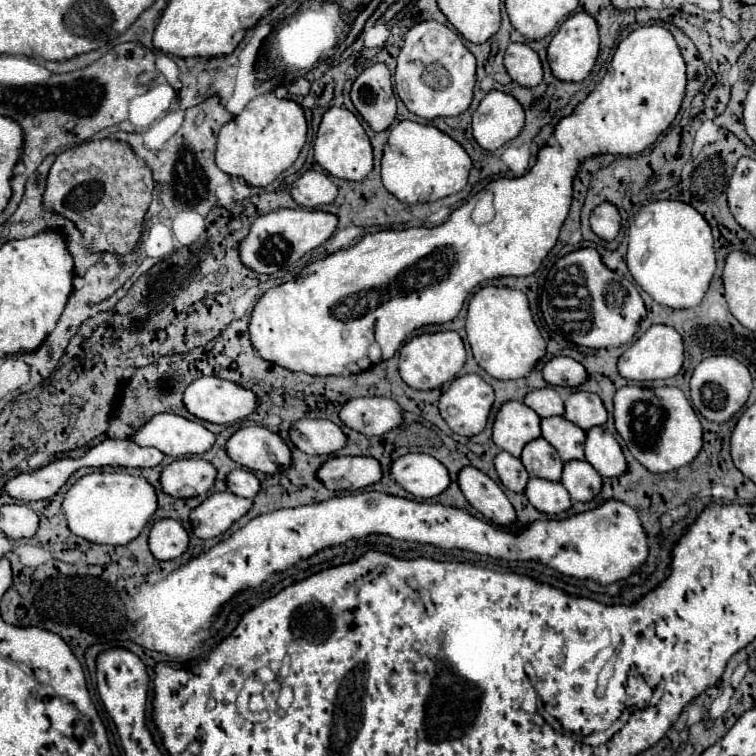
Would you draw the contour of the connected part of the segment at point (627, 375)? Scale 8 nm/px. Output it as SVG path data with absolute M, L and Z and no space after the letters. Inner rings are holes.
M652 325L640 339L636 339L618 359L618 371L624 379L630 381L650 381L650 379L668 379L674 377L684 361L682 337L676 329L668 325Z

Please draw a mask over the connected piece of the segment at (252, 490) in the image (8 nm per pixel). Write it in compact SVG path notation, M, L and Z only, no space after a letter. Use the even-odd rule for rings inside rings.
M236 469L236 471L230 471L226 475L226 487L234 495L254 497L258 493L258 489L260 489L260 481L256 479L256 475L252 471L248 471L248 469Z

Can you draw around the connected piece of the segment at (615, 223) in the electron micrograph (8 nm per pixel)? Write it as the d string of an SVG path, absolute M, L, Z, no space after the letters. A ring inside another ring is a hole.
M602 203L592 211L590 225L598 237L612 241L620 231L620 213L612 203Z

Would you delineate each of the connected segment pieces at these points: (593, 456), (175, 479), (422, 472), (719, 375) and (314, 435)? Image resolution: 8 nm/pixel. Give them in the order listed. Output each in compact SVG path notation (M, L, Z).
M592 427L586 431L584 455L602 477L618 477L626 471L622 449L606 427Z
M178 459L160 473L160 487L172 497L194 497L206 493L216 477L216 469L204 459Z
M406 453L398 457L390 465L390 477L418 499L436 497L450 485L446 467L424 453Z
M718 355L708 357L702 363L696 365L692 379L690 379L690 399L696 411L706 417L708 421L728 421L742 405L746 403L752 389L752 377L746 371L742 363L738 363L734 357Z
M300 419L290 427L290 441L304 453L330 455L346 445L346 435L326 419Z

